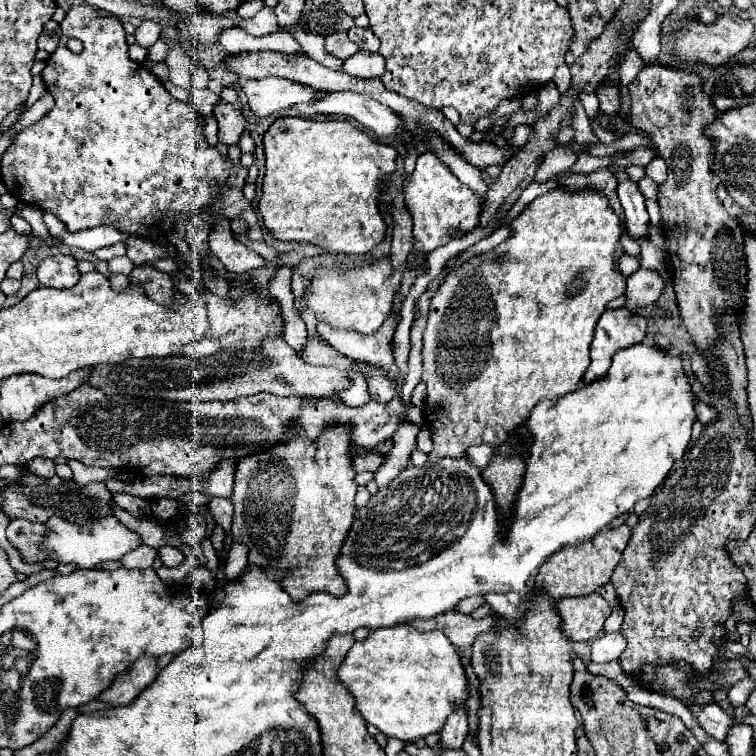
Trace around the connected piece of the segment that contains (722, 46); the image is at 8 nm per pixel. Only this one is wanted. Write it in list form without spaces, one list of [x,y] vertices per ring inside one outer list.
[[[720,15],[716,23],[704,25],[702,21],[686,21],[680,31],[674,33],[674,51],[680,55],[684,61],[700,61],[708,65],[722,65],[728,59],[732,59],[738,51],[752,47],[754,45],[754,25],[748,19],[742,19],[740,15]]]

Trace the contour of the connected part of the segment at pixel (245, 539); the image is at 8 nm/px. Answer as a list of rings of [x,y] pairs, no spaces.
[[[336,425],[336,429],[324,429],[316,441],[304,441],[304,437],[288,437],[280,445],[262,449],[260,453],[242,457],[236,461],[234,479],[234,521],[232,539],[248,545],[250,565],[288,569],[288,575],[280,581],[294,601],[302,601],[312,591],[328,591],[336,597],[346,593],[344,579],[340,577],[334,561],[340,555],[340,547],[348,535],[348,529],[356,513],[356,469],[352,449],[352,427]]]

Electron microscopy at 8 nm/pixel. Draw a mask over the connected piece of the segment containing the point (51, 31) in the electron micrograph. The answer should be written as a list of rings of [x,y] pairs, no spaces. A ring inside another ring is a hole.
[[[50,19],[50,21],[44,25],[42,35],[38,37],[38,49],[44,49],[44,51],[52,53],[52,51],[56,49],[56,45],[58,45],[58,39],[60,39],[60,25]]]

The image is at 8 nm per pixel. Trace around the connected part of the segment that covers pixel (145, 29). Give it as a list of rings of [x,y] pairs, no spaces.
[[[142,21],[142,25],[136,29],[136,41],[142,47],[152,47],[158,41],[160,33],[160,23],[156,21]]]

